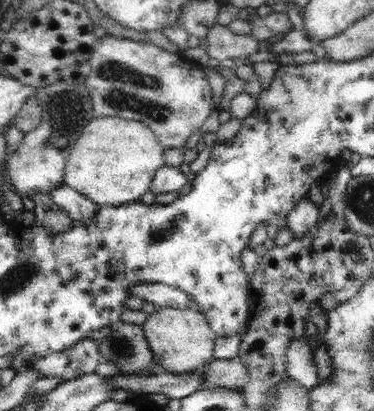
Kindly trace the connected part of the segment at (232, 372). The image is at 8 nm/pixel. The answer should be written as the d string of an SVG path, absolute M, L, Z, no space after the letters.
M239 356L234 357L233 359L216 359L211 363L208 363L203 367L204 379L203 383L201 383L201 388L237 388L237 390L241 389L249 379L249 372L247 372L247 366L245 366L245 362L239 358Z

